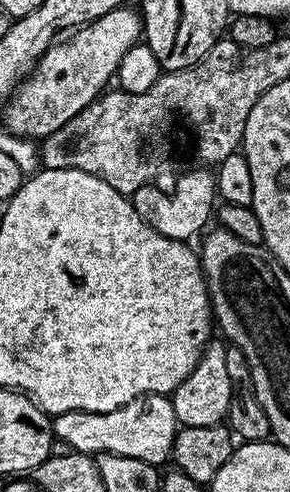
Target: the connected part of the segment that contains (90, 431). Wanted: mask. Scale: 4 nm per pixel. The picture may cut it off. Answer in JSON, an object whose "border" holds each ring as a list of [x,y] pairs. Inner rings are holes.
{"border":[[[149,393],[147,397],[135,397],[130,403],[109,413],[75,412],[67,418],[58,433],[64,436],[69,450],[77,453],[115,455],[133,457],[157,467],[171,458],[172,447],[176,443],[178,422],[175,404],[163,393]]]}

